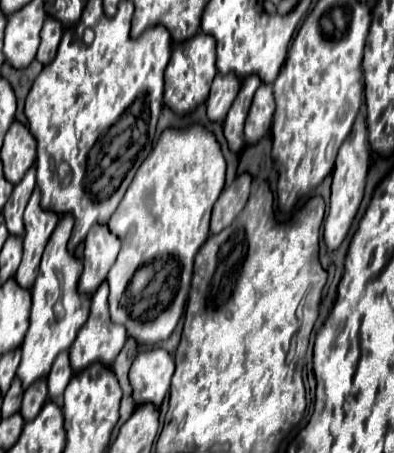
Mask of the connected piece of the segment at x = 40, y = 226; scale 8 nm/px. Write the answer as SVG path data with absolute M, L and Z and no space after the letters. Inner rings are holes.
M36 187L30 197L30 203L24 211L24 225L26 225L24 257L16 271L16 283L22 289L30 289L34 285L34 279L38 275L38 265L42 259L42 251L44 251L54 227L58 225L58 219L60 217L56 213L44 211L40 207L40 191Z

